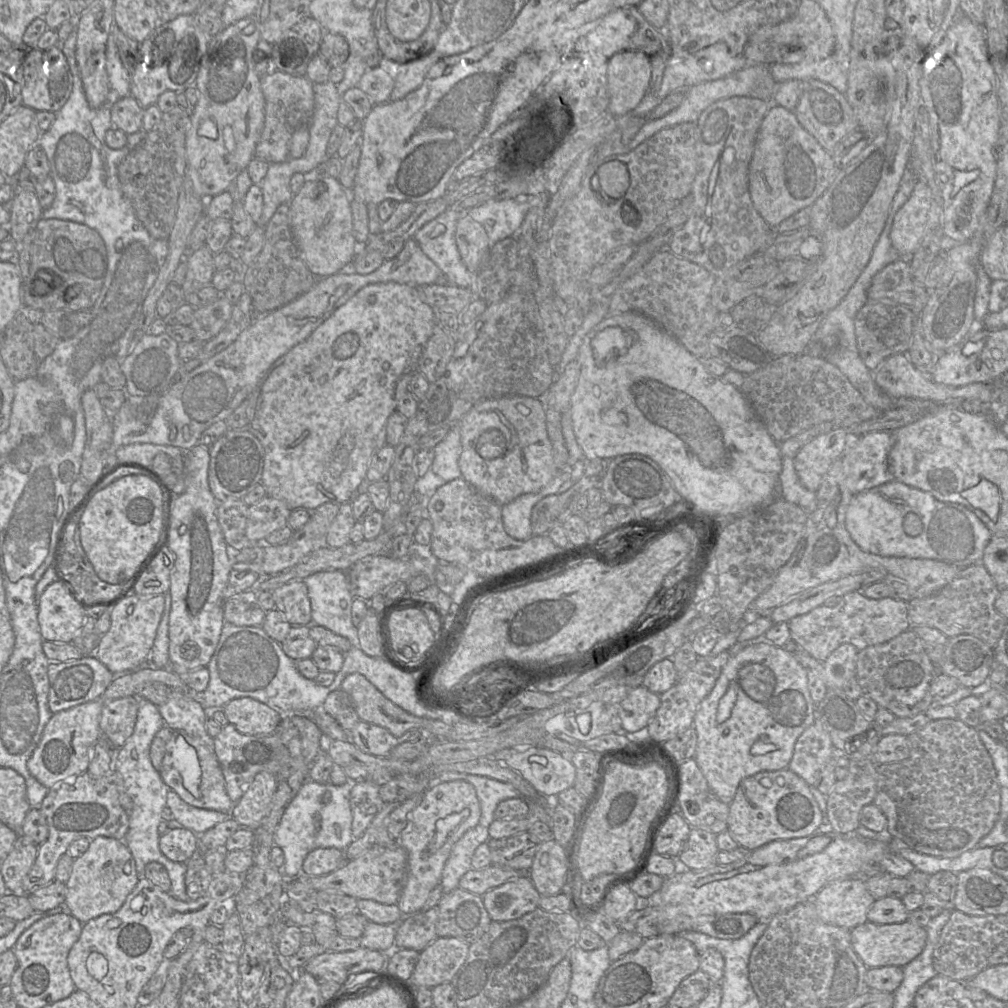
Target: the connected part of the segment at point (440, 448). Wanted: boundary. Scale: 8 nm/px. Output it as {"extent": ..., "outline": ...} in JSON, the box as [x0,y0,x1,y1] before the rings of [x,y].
{"extent":[431,422,462,482],"outline":[[[459,422],[450,424],[447,436],[434,449],[431,470],[445,482],[462,477],[459,458],[462,453],[461,426]]]}

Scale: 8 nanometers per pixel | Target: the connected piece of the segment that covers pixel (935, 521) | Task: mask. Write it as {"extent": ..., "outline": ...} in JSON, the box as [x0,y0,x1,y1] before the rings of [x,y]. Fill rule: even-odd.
{"extent":[845,480,993,568],"outline":[[[897,480],[854,495],[846,510],[845,526],[852,540],[865,552],[879,556],[939,560],[958,568],[981,563],[984,550],[993,537],[988,527],[965,506],[958,503],[941,502],[930,493]],[[909,513],[917,514],[923,523],[923,531],[916,537],[908,536],[903,529],[904,518]]]}

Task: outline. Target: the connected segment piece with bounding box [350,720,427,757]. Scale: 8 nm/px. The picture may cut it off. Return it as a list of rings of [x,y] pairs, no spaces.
[[[359,720],[350,732],[350,740],[364,753],[387,757],[394,747],[403,742],[426,738],[421,730],[410,729],[401,736],[394,736],[386,728]]]

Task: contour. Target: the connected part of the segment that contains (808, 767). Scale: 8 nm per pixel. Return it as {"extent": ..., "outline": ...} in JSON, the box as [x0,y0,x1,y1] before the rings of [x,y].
{"extent":[788,717,835,786],"outline":[[[816,717],[814,723],[798,737],[788,769],[809,786],[814,786],[823,767],[835,758],[831,737]]]}

